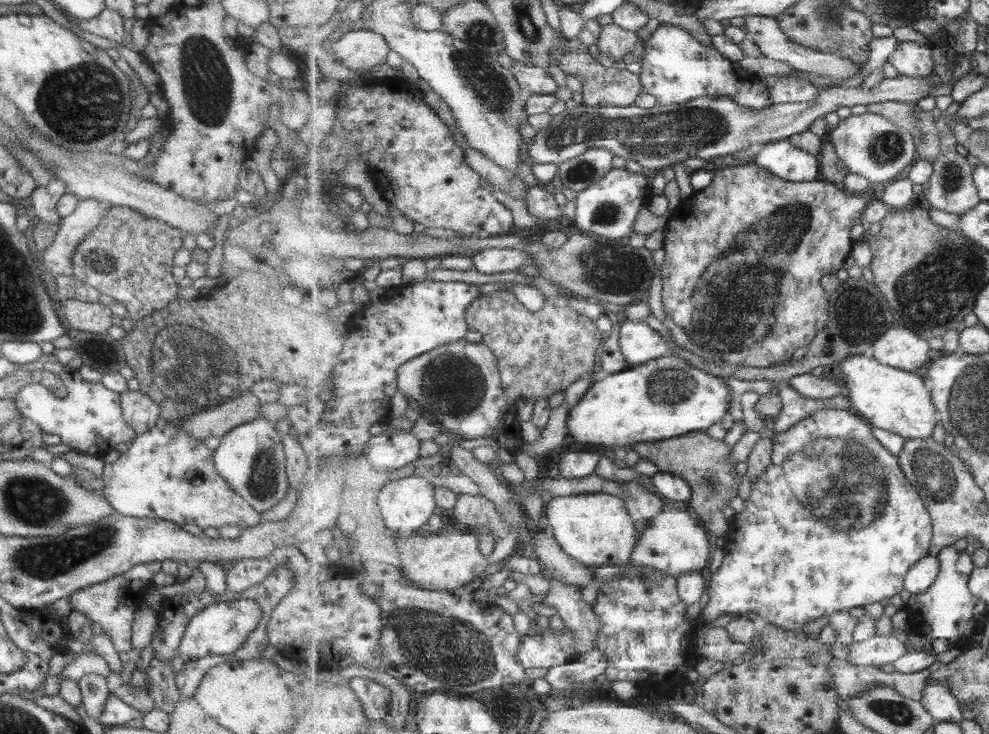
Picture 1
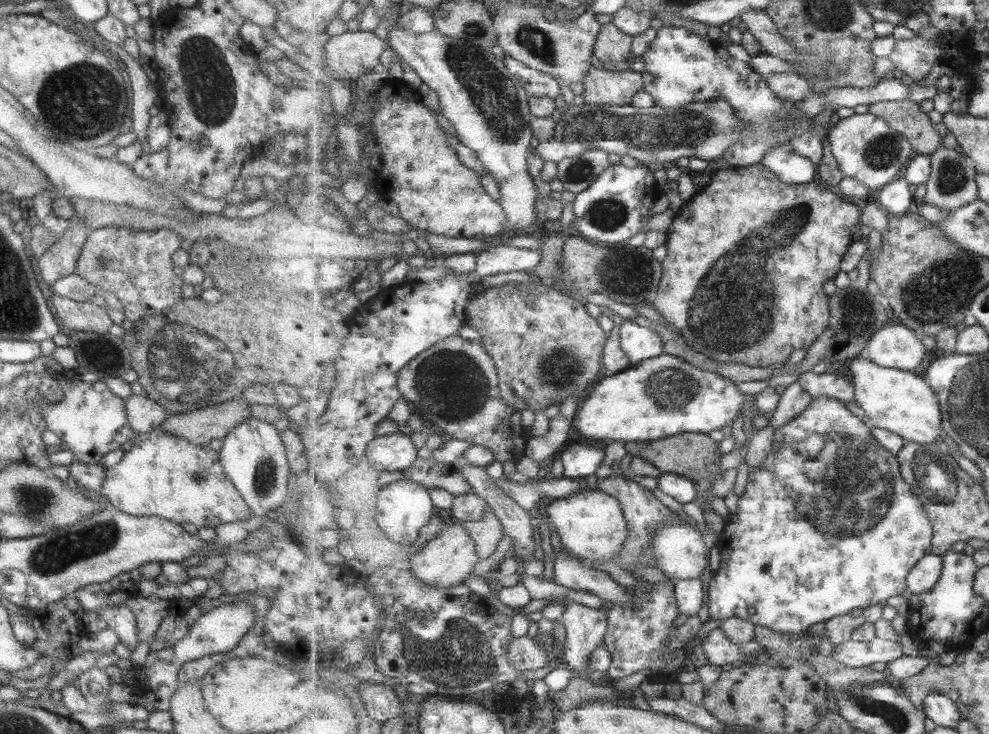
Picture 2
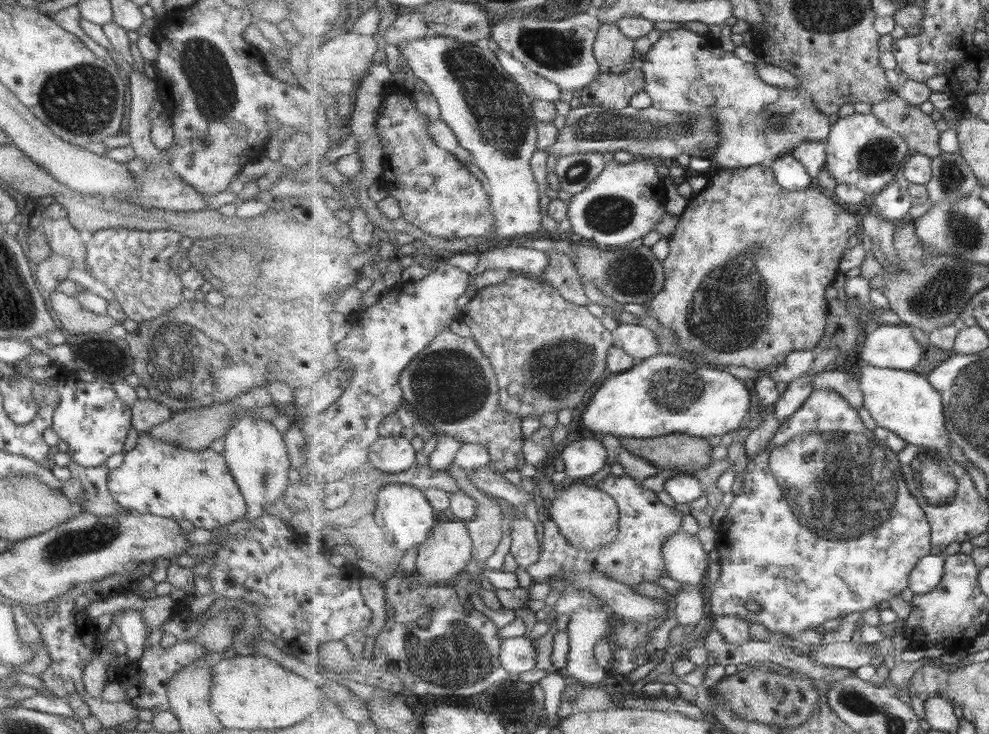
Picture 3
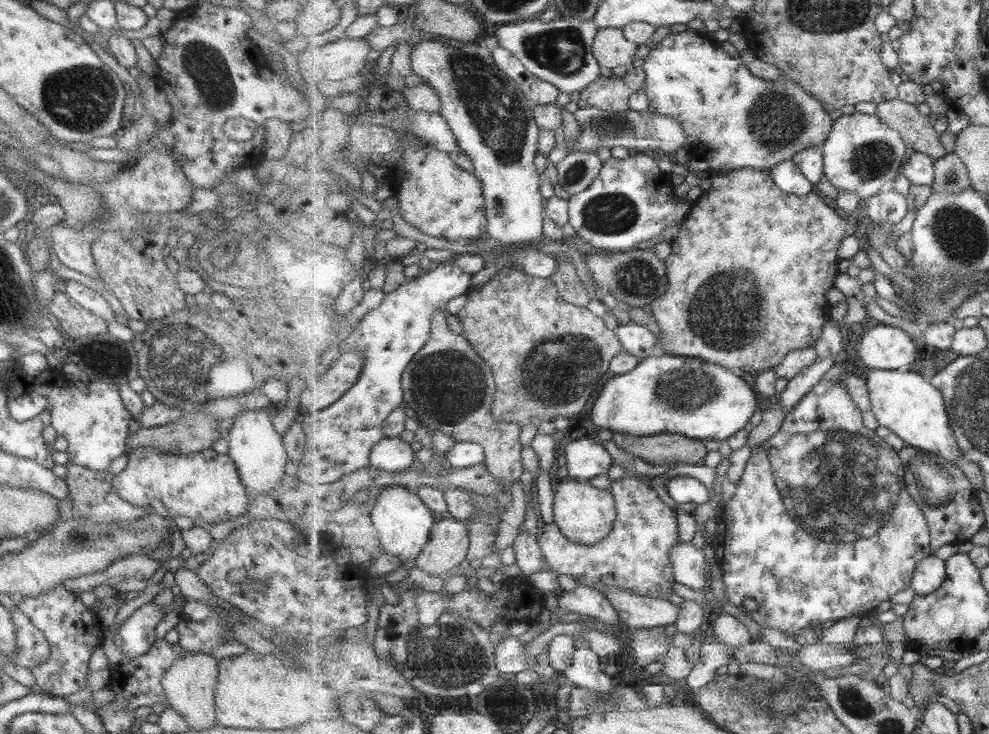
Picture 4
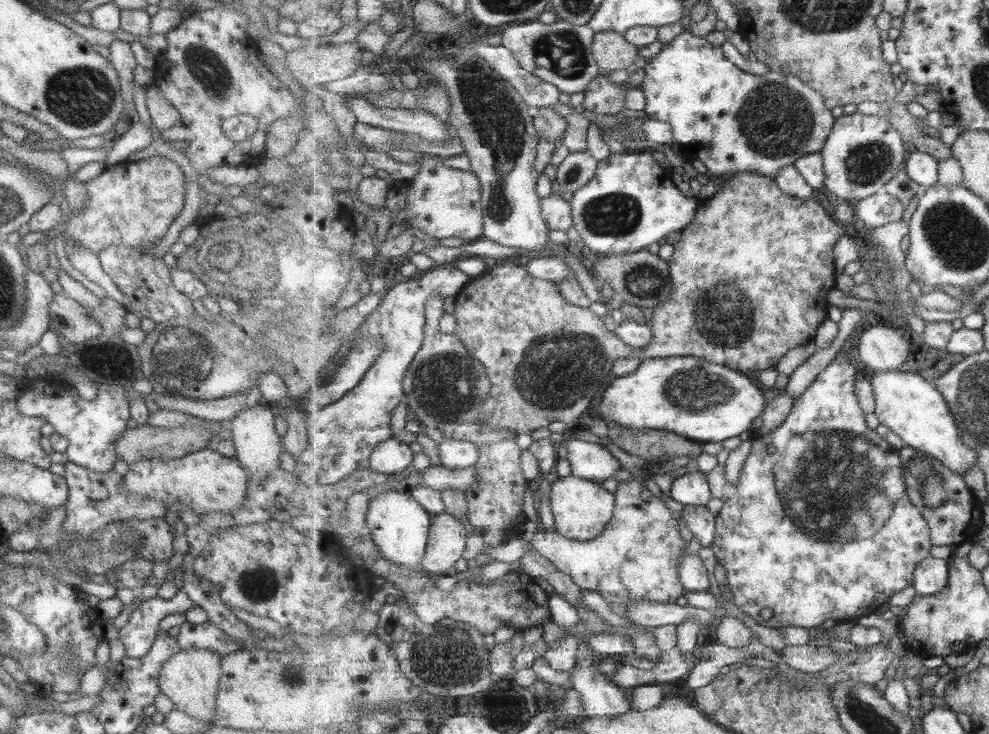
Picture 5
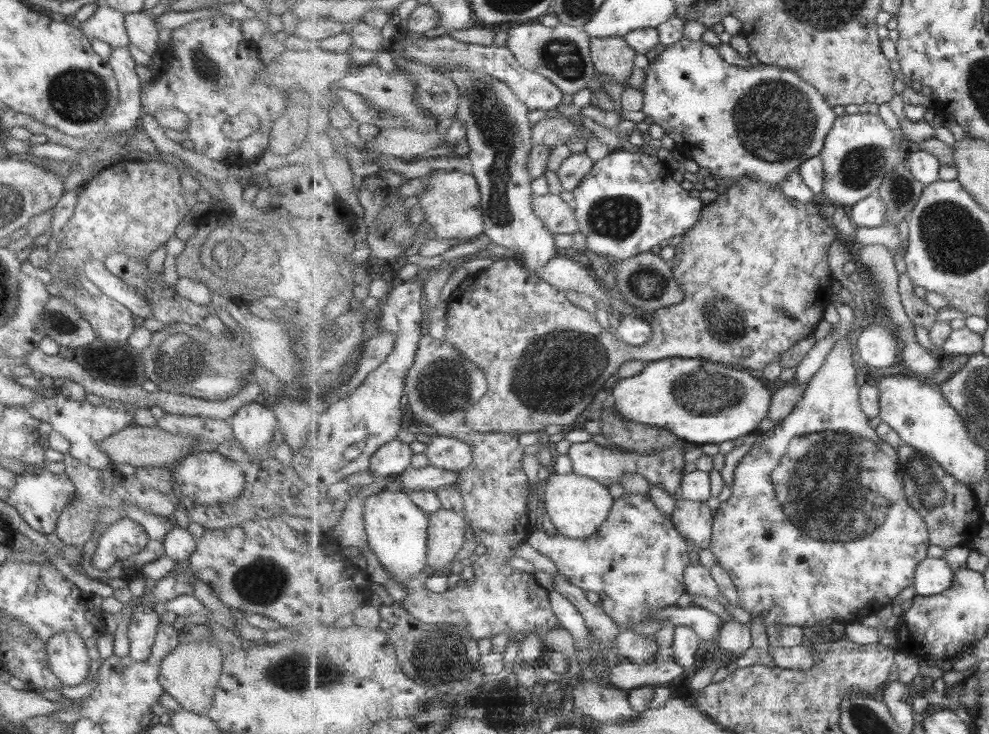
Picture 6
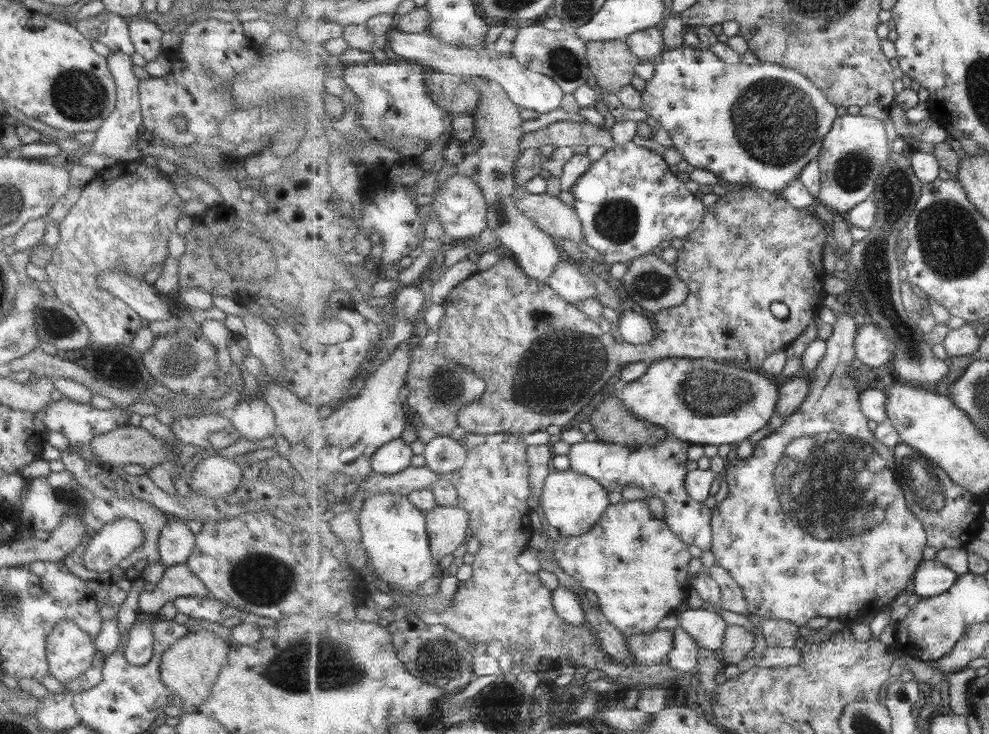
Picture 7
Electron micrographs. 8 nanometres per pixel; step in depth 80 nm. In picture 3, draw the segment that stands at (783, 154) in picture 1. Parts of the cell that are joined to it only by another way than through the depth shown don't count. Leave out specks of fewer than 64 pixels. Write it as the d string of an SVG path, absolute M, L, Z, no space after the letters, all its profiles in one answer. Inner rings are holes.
M786 154L771 164L777 182L785 190L807 190L813 187L814 179L807 172L805 164L799 162L797 157Z

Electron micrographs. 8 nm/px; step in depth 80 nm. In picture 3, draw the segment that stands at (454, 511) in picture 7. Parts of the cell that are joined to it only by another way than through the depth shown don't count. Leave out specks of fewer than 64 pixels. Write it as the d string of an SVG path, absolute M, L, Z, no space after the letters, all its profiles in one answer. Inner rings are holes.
M454 518L448 521L438 521L431 530L429 538L419 546L415 562L416 570L422 578L430 580L430 584L445 582L451 585L460 576L465 575L465 568L473 559L473 539L467 522Z

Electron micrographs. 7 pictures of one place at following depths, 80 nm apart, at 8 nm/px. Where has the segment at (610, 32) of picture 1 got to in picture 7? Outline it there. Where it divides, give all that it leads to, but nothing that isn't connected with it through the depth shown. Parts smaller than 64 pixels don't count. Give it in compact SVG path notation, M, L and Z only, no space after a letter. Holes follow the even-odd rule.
M624 39L589 42L588 59L597 84L617 96L631 84L640 63Z

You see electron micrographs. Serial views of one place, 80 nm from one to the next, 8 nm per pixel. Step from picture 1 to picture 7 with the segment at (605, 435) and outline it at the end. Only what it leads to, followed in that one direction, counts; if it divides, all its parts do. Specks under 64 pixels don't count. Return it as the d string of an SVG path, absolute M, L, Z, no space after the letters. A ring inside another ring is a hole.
M669 358L655 362L639 380L625 383L617 395L633 415L666 428L671 436L689 445L719 447L747 439L776 414L781 388L776 379L760 370L707 358Z

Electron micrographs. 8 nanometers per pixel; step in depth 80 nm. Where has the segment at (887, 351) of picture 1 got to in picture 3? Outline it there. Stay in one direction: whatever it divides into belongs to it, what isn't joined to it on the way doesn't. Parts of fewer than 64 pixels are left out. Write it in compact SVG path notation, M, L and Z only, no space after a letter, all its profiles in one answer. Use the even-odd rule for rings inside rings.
M883 324L877 330L870 330L867 340L862 344L861 359L877 368L895 368L895 370L915 370L923 358L923 346L913 338L911 328L899 325Z

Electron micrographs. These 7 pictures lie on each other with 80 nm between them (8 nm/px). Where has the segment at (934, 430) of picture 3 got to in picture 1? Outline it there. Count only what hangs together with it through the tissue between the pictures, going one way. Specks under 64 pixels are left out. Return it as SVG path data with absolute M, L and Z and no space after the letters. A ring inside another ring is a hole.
M849 356L841 362L840 372L848 389L854 410L873 427L890 430L909 440L927 440L931 438L939 415L933 404L931 385L921 376L905 369L893 368L881 364L874 356Z

